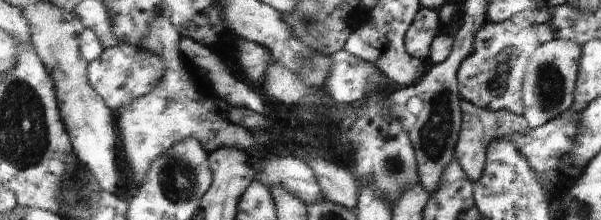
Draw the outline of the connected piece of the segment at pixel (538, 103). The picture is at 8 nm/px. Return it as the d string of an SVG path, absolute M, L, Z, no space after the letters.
M556 38L550 43L544 43L526 63L522 75L521 116L529 121L530 128L544 126L546 122L568 111L575 102L577 79L581 71L583 47L570 40Z

